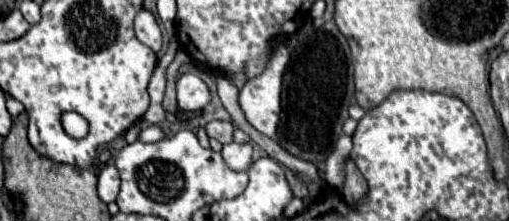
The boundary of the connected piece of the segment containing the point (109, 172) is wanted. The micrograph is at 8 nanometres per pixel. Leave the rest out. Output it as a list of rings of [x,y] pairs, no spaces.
[[[104,166],[98,174],[98,196],[102,202],[110,204],[116,200],[120,190],[120,176],[116,166]]]

